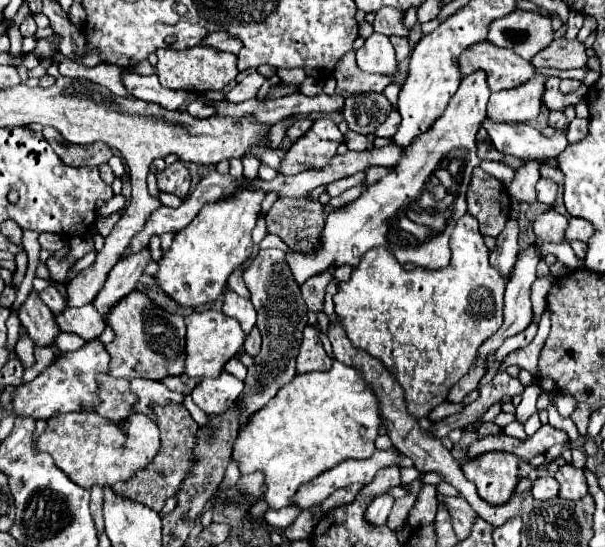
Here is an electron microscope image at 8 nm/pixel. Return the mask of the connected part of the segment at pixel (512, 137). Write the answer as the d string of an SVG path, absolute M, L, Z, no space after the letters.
M575 106L567 107L564 113L567 125L562 127L562 133L554 133L552 137L544 137L540 131L524 123L494 123L488 117L482 121L482 127L486 129L492 145L504 155L514 155L522 161L548 161L558 157L569 144L566 131L575 118Z

